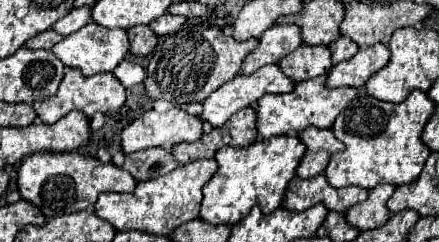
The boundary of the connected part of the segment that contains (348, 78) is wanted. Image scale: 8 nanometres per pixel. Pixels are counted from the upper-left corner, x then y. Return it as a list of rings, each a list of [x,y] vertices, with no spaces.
[[[374,44],[368,48],[360,48],[354,58],[336,64],[328,74],[328,86],[354,86],[360,88],[368,82],[368,78],[384,68],[390,62],[390,48],[384,44]]]

